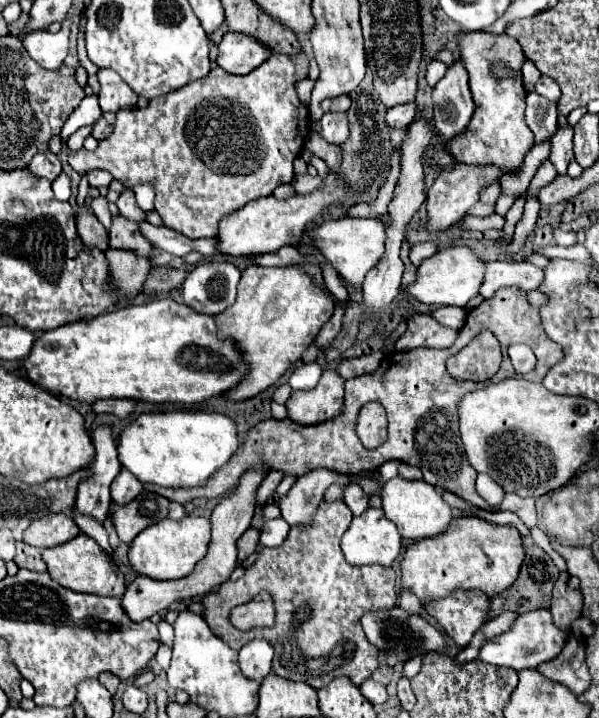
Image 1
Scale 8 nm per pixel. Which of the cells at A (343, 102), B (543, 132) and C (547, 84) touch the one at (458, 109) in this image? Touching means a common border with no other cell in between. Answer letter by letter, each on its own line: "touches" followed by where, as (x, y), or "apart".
A: apart
B: apart
C: apart

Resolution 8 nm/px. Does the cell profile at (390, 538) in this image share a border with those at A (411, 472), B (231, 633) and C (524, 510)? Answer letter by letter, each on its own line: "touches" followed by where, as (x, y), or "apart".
A: apart
B: touches (353, 563)
C: apart

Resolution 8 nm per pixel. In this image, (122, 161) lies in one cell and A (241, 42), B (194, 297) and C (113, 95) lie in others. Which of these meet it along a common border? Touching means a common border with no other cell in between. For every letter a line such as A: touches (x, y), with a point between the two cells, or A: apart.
A: touches (240, 75)
B: apart
C: touches (126, 108)

